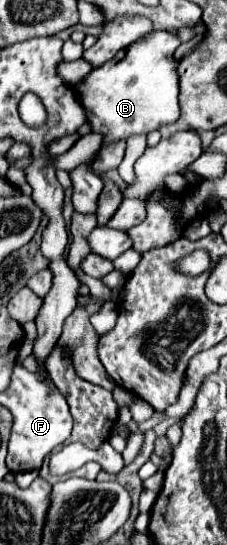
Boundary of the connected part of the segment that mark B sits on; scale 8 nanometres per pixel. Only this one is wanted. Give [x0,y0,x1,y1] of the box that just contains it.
[74,32,180,146]

